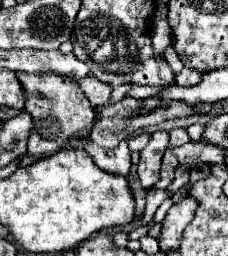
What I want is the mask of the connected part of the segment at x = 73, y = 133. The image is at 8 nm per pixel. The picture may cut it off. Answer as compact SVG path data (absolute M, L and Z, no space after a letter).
M17 72L17 78L21 80L21 84L25 88L25 96L27 96L25 110L35 120L35 126L33 126L33 132L29 138L29 146L27 146L29 156L45 158L67 146L83 148L89 142L87 138L77 138L77 134L83 130L91 130L95 112L89 106L89 100L85 98L83 90L79 88L79 84L73 78L57 76L51 72L47 72L47 74Z

